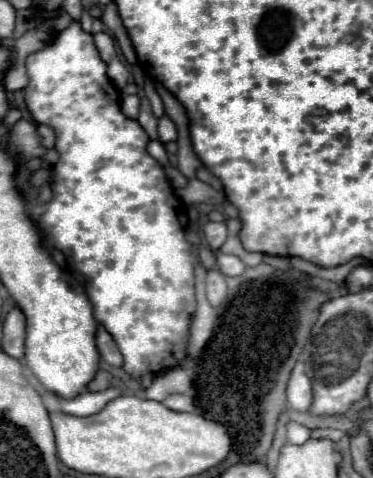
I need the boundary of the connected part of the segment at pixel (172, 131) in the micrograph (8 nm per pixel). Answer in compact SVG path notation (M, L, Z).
M162 115L160 121L158 121L158 135L160 135L160 141L162 143L168 143L168 141L176 141L178 133L176 133L176 125L172 123L172 119L168 115Z

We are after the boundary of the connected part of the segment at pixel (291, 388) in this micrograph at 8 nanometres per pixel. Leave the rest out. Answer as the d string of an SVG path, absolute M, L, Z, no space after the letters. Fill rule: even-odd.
M298 361L296 367L290 373L288 387L286 387L286 399L290 409L294 411L308 411L312 403L312 383L308 375L304 373L304 365Z

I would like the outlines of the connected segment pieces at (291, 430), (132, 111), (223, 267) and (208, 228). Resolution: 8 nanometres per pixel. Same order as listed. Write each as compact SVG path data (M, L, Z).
M288 421L286 423L286 437L288 437L290 443L302 445L310 437L310 429L306 429L304 425L300 425L296 421Z
M124 95L122 97L122 111L126 117L136 119L138 117L138 107L140 107L140 99L136 95Z
M216 251L216 263L218 263L218 269L228 275L228 277L234 277L234 275L242 275L242 271L246 269L246 265L234 257L234 255L226 255L222 251Z
M208 221L204 225L204 237L208 241L208 245L216 251L222 247L222 243L226 241L226 235L228 235L228 229L226 229L226 223L214 223L214 221Z

